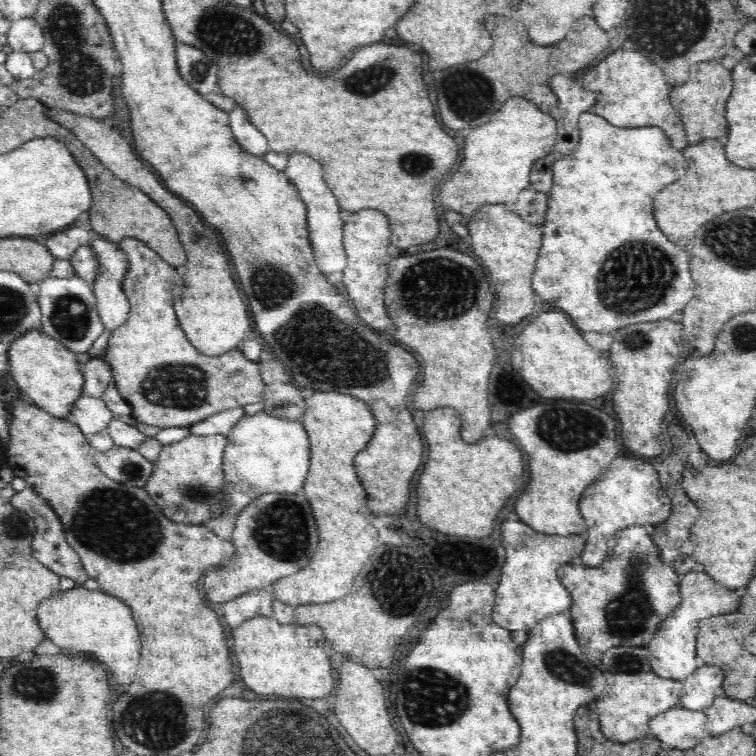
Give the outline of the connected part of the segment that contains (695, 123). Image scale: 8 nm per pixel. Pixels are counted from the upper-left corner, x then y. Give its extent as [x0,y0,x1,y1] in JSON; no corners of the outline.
[670,60,733,145]

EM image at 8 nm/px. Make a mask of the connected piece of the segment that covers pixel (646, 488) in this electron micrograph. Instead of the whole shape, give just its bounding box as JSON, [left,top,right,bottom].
[579,455,672,567]

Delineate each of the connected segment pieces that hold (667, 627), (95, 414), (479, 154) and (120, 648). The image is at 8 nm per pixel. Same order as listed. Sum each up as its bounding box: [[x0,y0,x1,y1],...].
[[648,571,741,681],[68,394,113,441],[440,97,557,218],[37,586,142,684]]

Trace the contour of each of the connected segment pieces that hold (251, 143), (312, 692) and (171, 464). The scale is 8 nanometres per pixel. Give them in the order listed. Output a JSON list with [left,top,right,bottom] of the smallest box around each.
[[228,103,269,156],[232,616,334,698],[144,433,232,525]]

